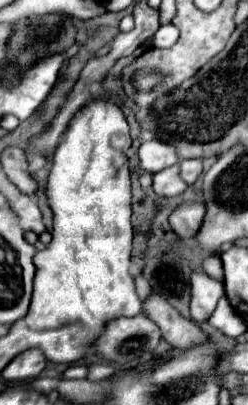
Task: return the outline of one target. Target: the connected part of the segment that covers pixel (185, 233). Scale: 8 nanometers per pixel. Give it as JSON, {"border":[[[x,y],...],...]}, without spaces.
{"border":[[[185,202],[171,214],[169,224],[179,234],[179,238],[193,238],[203,224],[203,216],[205,206],[201,202]]]}

